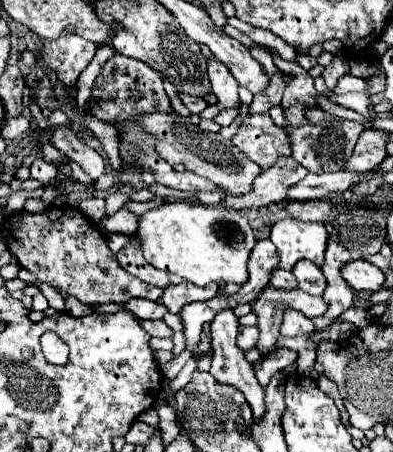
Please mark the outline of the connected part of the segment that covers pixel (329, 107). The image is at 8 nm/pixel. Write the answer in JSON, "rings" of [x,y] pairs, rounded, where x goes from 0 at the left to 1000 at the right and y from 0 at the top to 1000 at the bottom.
{"rings":[[[814,208],[807,210],[807,221],[812,232],[827,248],[858,257],[863,261],[880,261],[888,265],[919,270],[926,274],[931,285],[947,283],[947,279],[936,272],[929,259],[924,259],[919,252],[893,241],[883,241],[868,232],[850,230],[847,226],[827,219],[827,215]]]}

